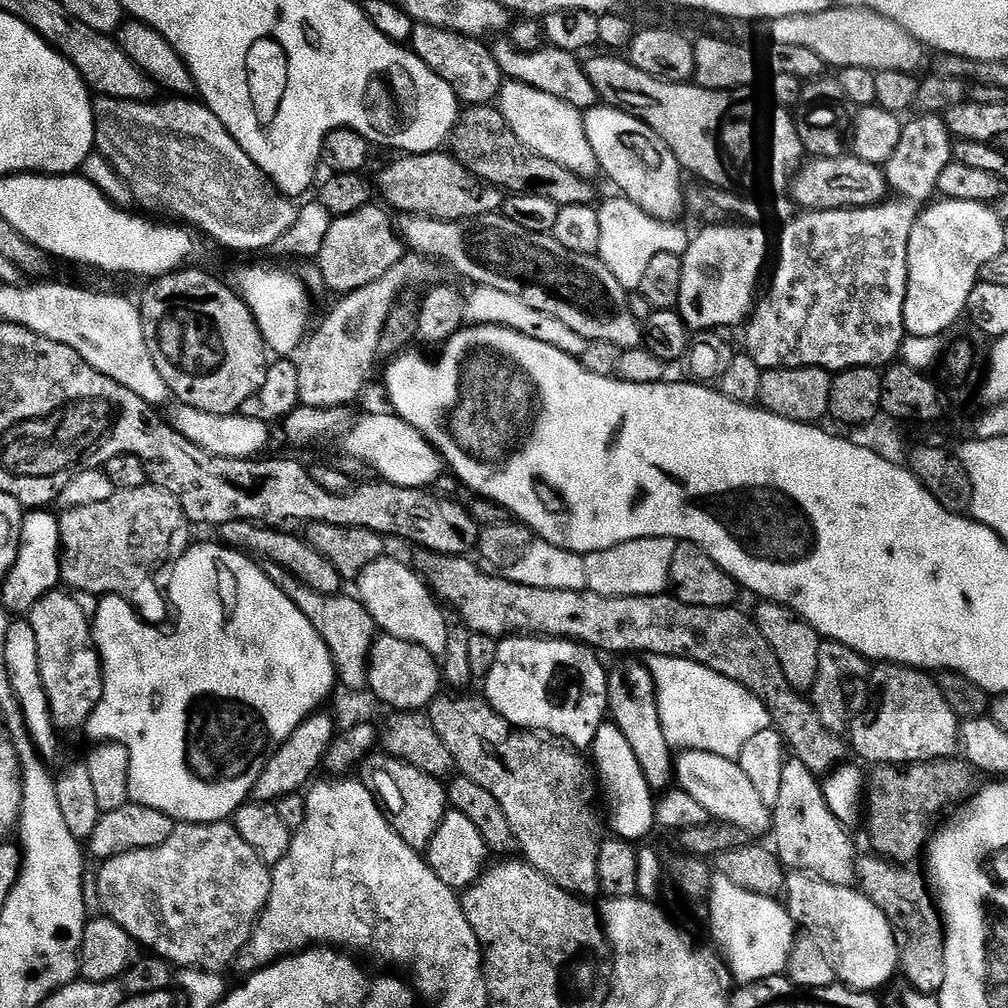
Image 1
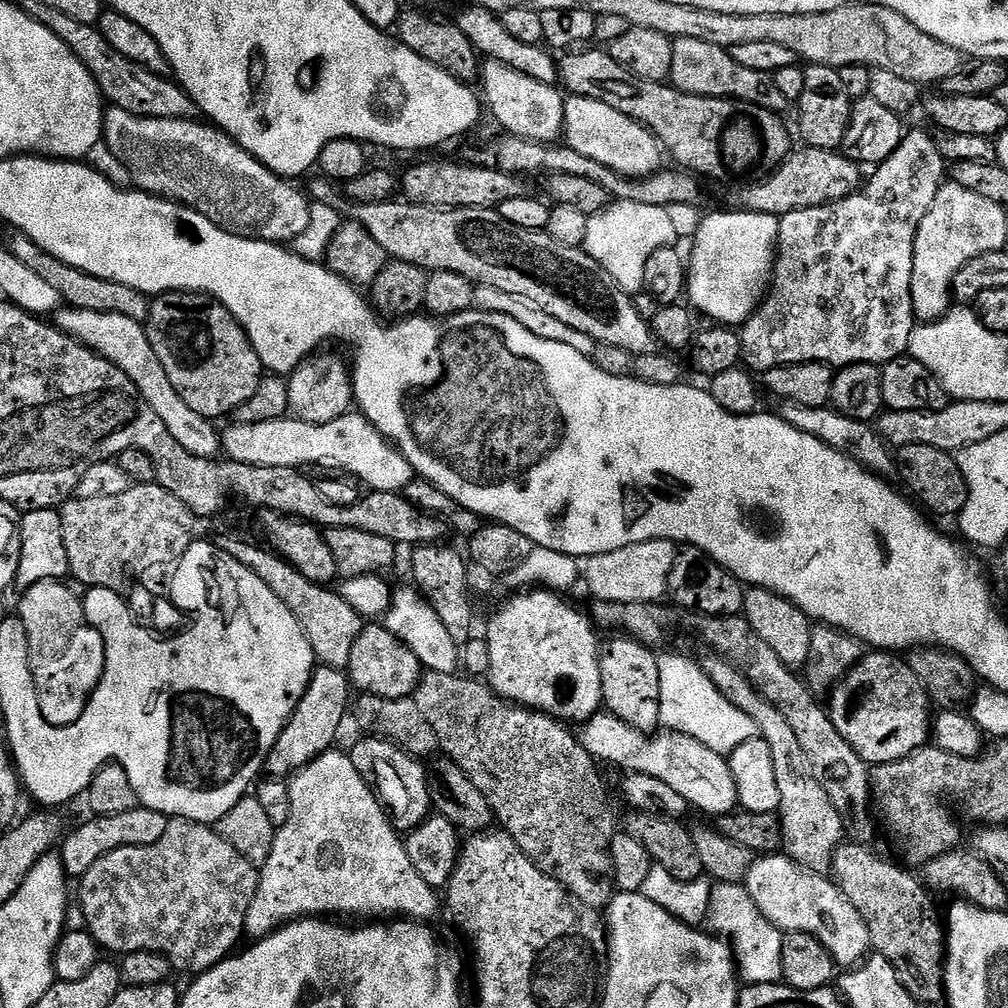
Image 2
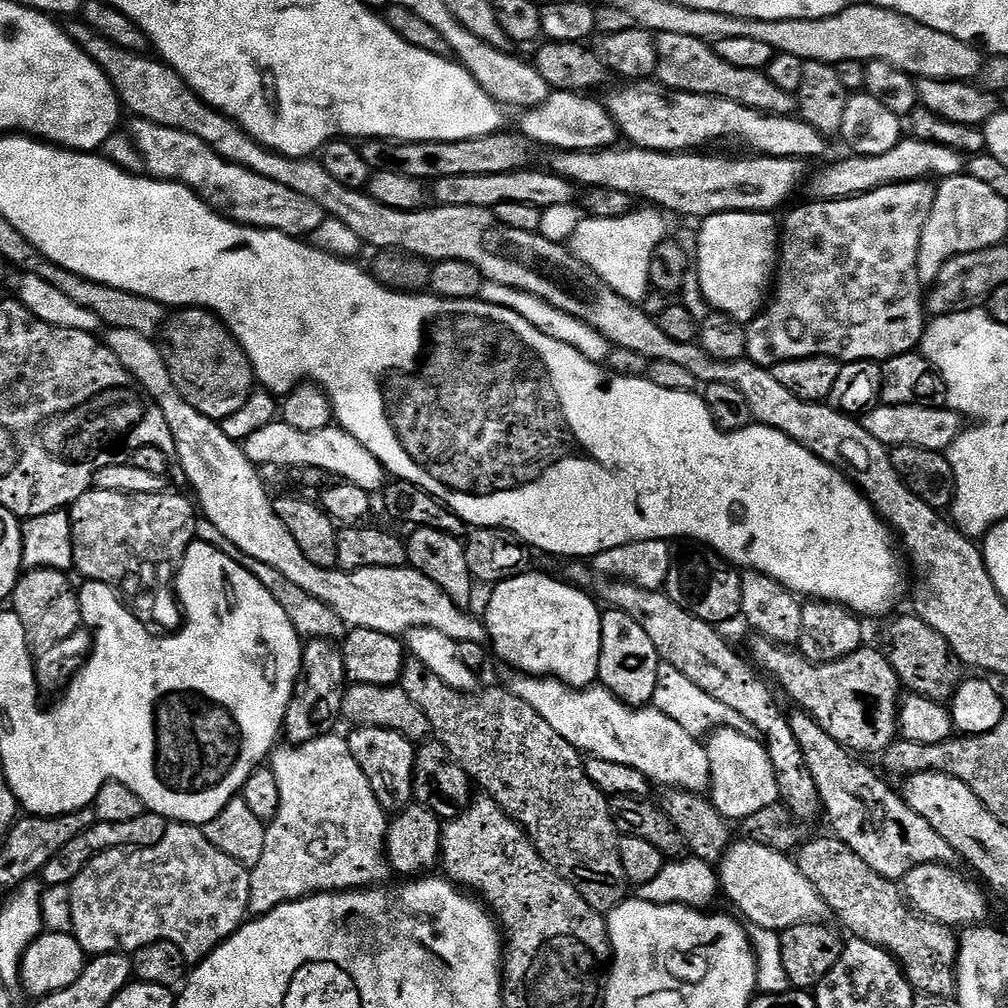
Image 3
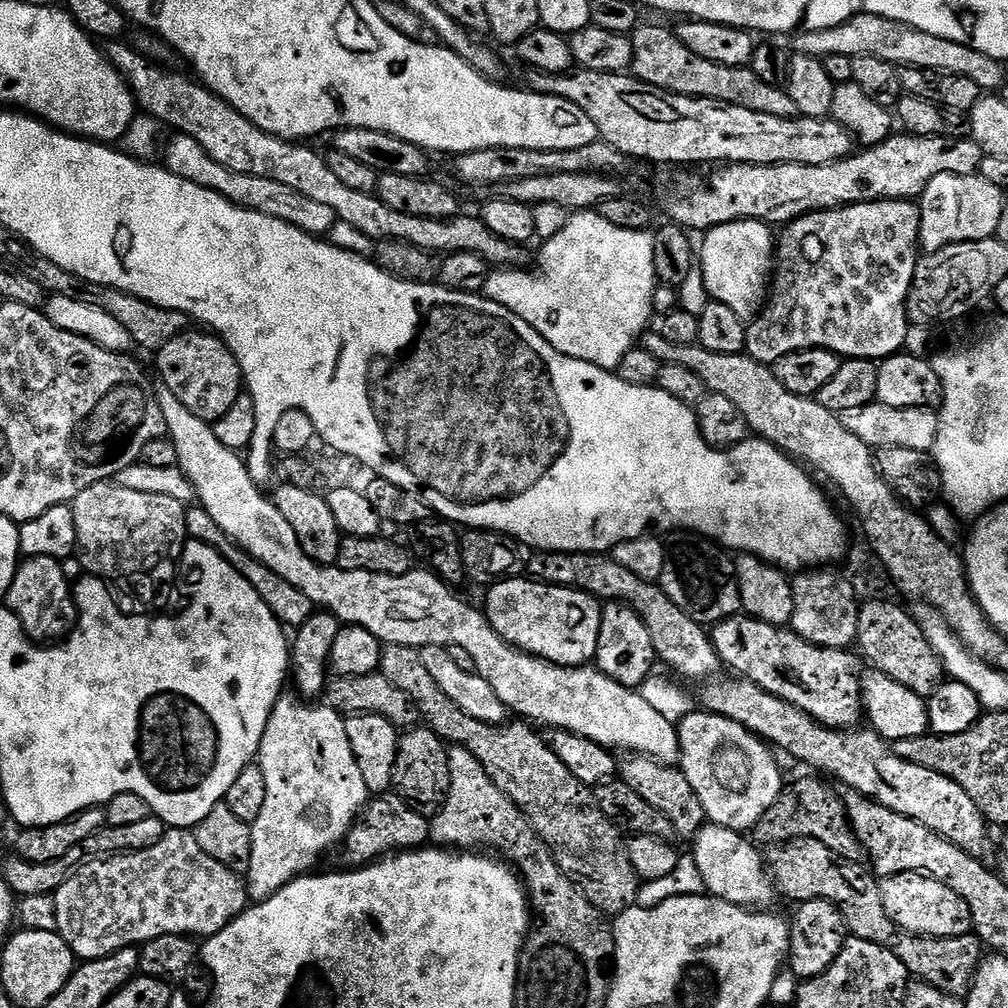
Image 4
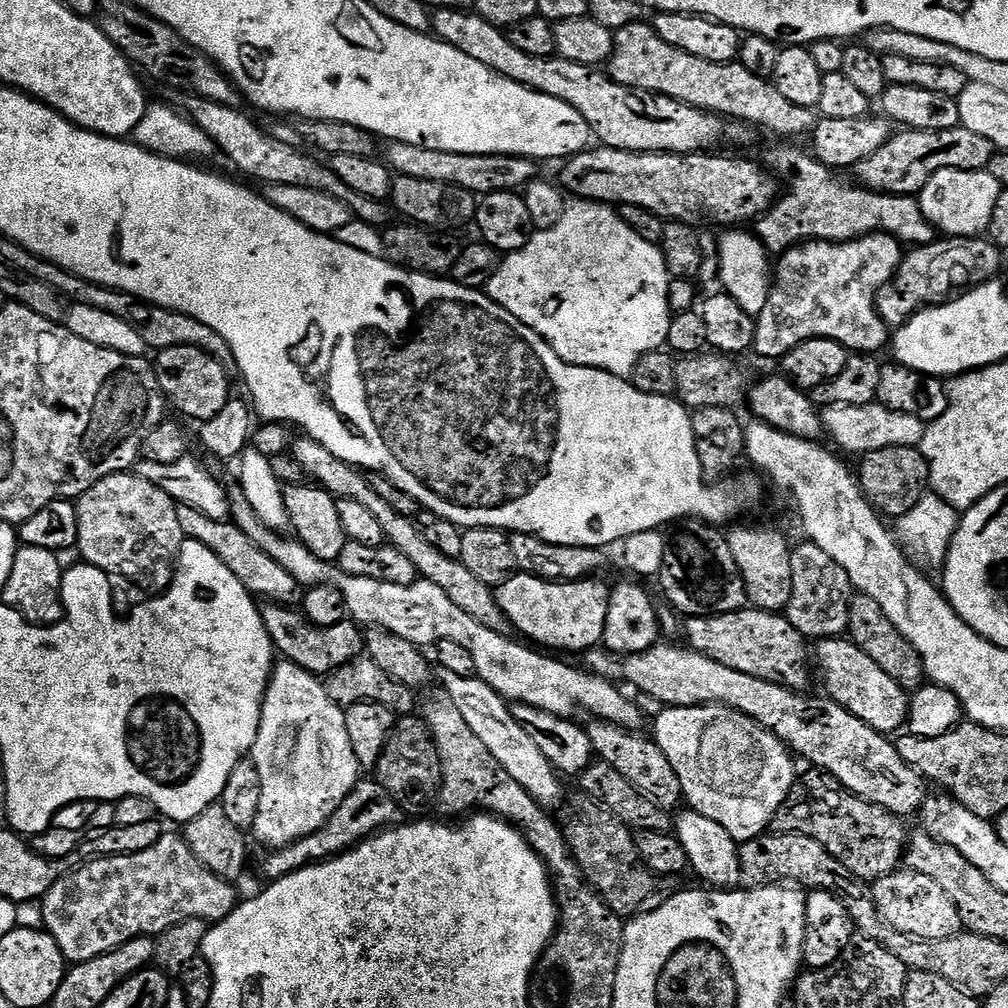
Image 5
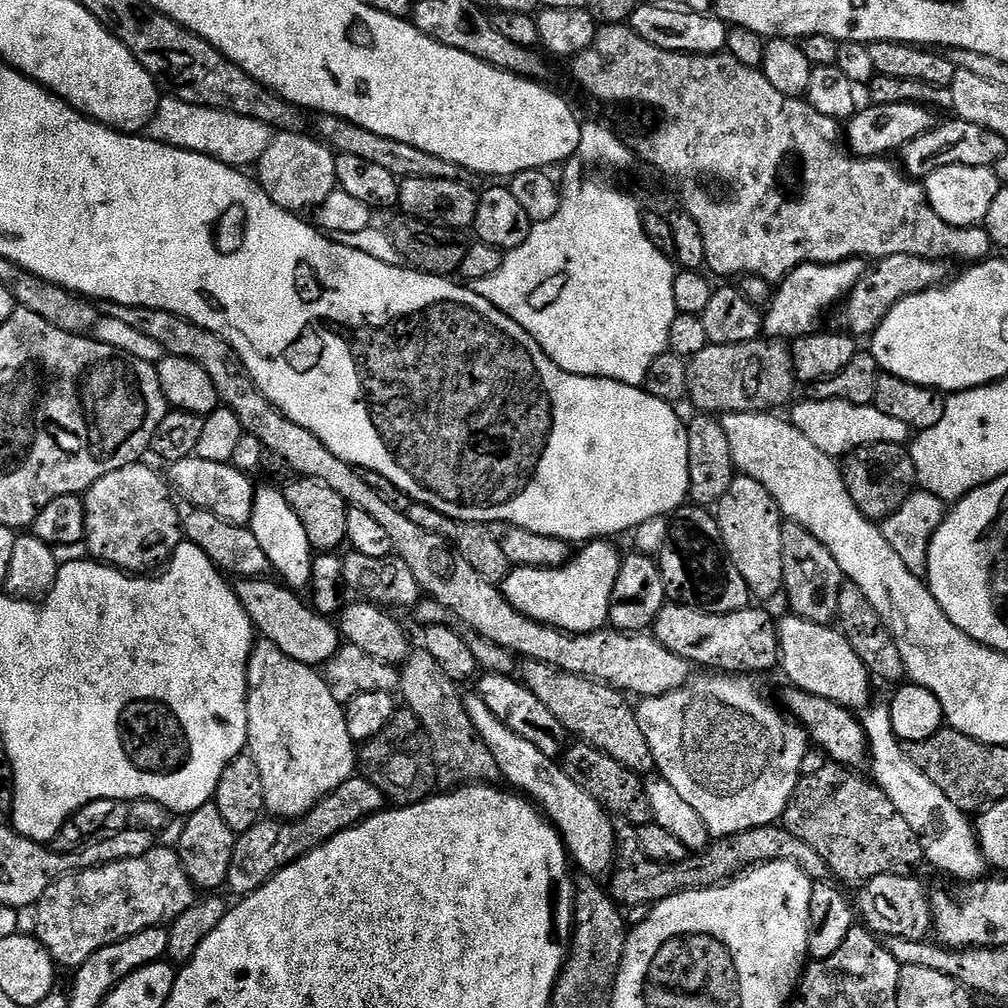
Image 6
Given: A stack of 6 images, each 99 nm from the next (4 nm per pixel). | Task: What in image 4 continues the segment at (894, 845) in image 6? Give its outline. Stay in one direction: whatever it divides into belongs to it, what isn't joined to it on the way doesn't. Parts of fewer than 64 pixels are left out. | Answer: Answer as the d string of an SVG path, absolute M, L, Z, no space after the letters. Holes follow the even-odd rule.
M812 776L805 780L796 780L793 784L791 781L781 788L774 806L770 806L770 810L766 810L762 818L758 818L754 829L755 843L760 846L783 846L798 838L814 838L822 842L822 846L830 846L834 854L847 860L859 861L862 849L858 838L852 832L852 823L848 821L848 811L844 809L841 793L836 793L830 785L823 784L828 783L823 779Z

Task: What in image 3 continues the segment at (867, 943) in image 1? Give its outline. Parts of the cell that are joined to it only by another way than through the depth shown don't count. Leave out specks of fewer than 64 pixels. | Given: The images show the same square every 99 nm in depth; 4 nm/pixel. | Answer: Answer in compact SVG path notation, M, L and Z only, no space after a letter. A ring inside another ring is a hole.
M741 839L724 853L724 859L718 865L718 873L723 895L728 895L729 902L737 908L735 911L749 925L781 933L790 926L829 919L826 902L818 894L818 890L810 886L791 855L778 850L766 850L766 846Z

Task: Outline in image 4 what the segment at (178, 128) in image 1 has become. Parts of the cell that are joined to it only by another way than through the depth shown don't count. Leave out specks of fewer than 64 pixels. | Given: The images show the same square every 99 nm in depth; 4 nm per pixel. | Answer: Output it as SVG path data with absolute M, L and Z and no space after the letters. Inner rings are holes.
M179 134L173 135L171 138L173 140L169 144L167 141L166 147L163 149L162 164L178 178L182 178L186 182L194 182L206 190L214 190L246 210L254 210L258 214L266 214L270 218L278 218L282 222L292 224L296 228L301 228L309 236L327 237L330 229L338 222L334 210L330 210L330 206L326 206L314 198L306 198L306 194L298 194L298 190L290 190L290 186L282 186L282 182L226 170L226 166L218 166L218 162L214 162L214 158L210 158L210 154L206 154L206 150L202 150L202 146L198 146L198 142L194 142L194 138Z

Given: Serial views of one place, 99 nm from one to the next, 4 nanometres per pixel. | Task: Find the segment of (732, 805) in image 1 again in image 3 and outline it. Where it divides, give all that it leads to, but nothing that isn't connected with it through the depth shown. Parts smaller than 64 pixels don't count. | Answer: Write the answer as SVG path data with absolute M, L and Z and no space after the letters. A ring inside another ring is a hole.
M523 674L513 675L513 680L506 684L508 691L512 692L526 706L531 706L533 710L538 710L546 722L566 742L570 742L576 747L576 751L588 756L606 758L606 762L622 762L622 766L634 766L653 785L664 784L668 788L684 788L688 792L698 792L701 794L709 791L712 779L710 778L710 762L708 761L707 747L697 737L691 736L674 718L662 714L654 706L647 708L632 708L629 704L623 704L613 692L608 692L603 686L593 686L590 688L572 688L568 684L563 684L560 680L553 680L543 676L525 676Z

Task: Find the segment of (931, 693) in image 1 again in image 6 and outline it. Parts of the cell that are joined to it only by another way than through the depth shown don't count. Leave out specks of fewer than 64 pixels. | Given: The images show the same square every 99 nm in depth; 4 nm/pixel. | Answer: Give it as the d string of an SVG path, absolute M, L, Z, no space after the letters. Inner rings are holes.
M665 603L654 625L656 640L670 652L678 654L678 658L687 660L689 665L701 664L701 669L715 670L720 674L753 674L752 672L768 672L777 667L780 659L780 647L776 637L776 624L760 608L749 606L730 614L706 614L697 608L685 604Z

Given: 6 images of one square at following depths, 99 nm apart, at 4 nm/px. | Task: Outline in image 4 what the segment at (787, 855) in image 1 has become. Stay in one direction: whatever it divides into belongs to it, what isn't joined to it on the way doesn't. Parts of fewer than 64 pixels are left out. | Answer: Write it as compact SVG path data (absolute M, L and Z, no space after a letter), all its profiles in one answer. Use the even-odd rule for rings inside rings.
M540 550L532 561L527 561L526 572L531 579L559 588L577 588L579 592L588 592L601 602L619 602L628 604L646 622L650 630L650 642L654 642L657 661L677 672L677 677L685 676L688 680L707 682L714 674L721 671L722 665L714 646L709 629L703 624L694 622L660 589L654 580L643 580L638 574L618 566L611 555L599 552L550 552Z

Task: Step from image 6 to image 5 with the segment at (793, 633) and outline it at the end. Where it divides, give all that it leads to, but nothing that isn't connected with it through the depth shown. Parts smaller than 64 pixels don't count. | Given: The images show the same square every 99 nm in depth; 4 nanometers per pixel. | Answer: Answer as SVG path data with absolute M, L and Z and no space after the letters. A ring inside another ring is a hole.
M848 638L821 640L814 648L814 668L824 679L823 691L827 699L833 700L850 714L854 714L866 726L881 734L899 733L908 722L909 693L870 654L866 654ZM828 691L828 692L827 692ZM899 728L901 728L899 730Z

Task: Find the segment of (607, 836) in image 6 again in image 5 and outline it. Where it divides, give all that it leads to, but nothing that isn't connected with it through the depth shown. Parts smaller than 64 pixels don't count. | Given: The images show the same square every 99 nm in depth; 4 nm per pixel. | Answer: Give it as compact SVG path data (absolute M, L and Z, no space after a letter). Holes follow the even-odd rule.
M439 669L438 680L444 683L441 684L442 691L450 694L454 706L458 706L466 726L470 726L470 730L474 730L474 734L482 738L486 750L490 750L490 754L498 758L506 774L510 774L510 778L514 778L514 782L518 782L518 786L522 786L522 790L526 790L539 804L551 806L558 803L561 777L546 754L542 754L542 750L538 750L538 746L526 734L526 730L522 730L522 726L514 722L509 701L476 676L462 678L459 674L450 674L450 670Z

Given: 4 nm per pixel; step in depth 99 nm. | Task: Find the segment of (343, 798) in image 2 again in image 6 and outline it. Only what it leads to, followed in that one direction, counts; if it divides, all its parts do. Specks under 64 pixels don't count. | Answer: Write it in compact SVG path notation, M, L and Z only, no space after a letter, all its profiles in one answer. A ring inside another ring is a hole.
M260 638L255 641L251 654L248 655L248 747L247 751L254 758L258 766L258 774L262 774L262 794L264 795L264 807L273 817L281 820L294 820L298 816L304 816L313 806L323 798L329 796L335 788L342 786L358 768L358 748L350 738L350 730L346 730L346 718L344 717L345 705L340 704L330 694L323 675L317 669L306 666L302 662L294 662L294 658L286 658L274 642Z

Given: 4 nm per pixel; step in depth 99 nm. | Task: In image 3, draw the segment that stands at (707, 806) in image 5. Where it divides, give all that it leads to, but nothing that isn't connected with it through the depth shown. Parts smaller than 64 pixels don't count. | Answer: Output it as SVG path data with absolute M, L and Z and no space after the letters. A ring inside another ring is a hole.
M726 728L709 735L706 747L712 779L710 799L725 820L743 822L750 814L780 800L774 766L770 762L768 749L764 744L746 738L734 728Z

